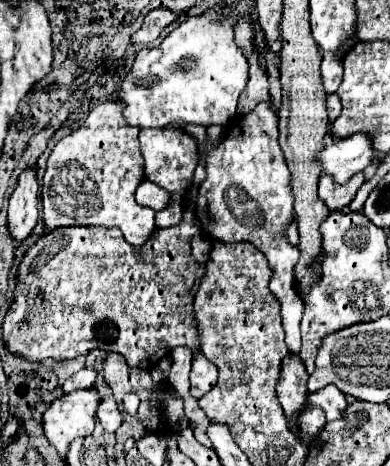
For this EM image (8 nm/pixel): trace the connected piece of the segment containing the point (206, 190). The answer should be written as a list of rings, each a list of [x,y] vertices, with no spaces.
[[[258,104],[258,108],[244,116],[244,118],[236,118],[230,124],[230,130],[226,132],[226,138],[216,146],[216,148],[205,148],[203,141],[206,139],[206,126],[191,124],[170,124],[170,126],[178,126],[180,130],[188,132],[194,137],[198,144],[199,158],[206,154],[206,180],[200,184],[200,192],[198,192],[198,218],[204,224],[204,232],[208,236],[216,236],[224,242],[250,242],[254,244],[268,260],[270,270],[272,270],[272,294],[280,300],[282,306],[282,322],[284,322],[284,332],[286,332],[286,344],[290,352],[298,352],[300,350],[300,320],[302,320],[302,308],[304,302],[294,286],[294,266],[300,258],[298,248],[290,246],[284,240],[284,226],[292,220],[292,190],[290,190],[290,170],[284,162],[284,154],[280,152],[280,144],[278,144],[278,114],[276,110],[272,110],[268,104]]]

